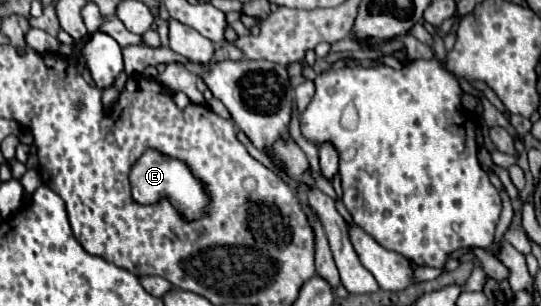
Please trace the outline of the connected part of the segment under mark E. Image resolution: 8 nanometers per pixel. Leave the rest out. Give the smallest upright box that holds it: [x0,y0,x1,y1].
[129,150,211,220]

